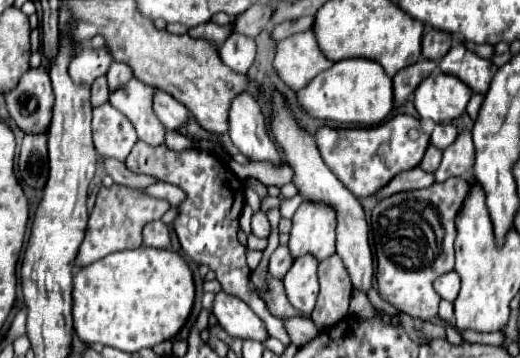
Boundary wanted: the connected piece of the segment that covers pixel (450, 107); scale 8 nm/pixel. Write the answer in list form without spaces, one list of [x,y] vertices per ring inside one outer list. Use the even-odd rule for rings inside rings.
[[[433,73],[421,81],[415,89],[415,109],[423,119],[433,119],[435,123],[453,121],[459,117],[471,97],[469,87],[461,79],[453,79],[445,73]]]

